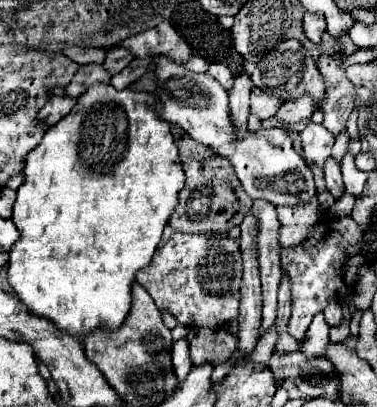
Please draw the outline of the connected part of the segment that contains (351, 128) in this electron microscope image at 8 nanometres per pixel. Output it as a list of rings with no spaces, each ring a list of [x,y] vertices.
[[[355,100],[355,108],[353,109],[352,113],[349,116],[349,119],[347,121],[346,131],[348,132],[350,139],[352,140],[359,140],[359,130],[358,130],[358,114],[356,111],[356,105],[358,104],[358,100]]]

